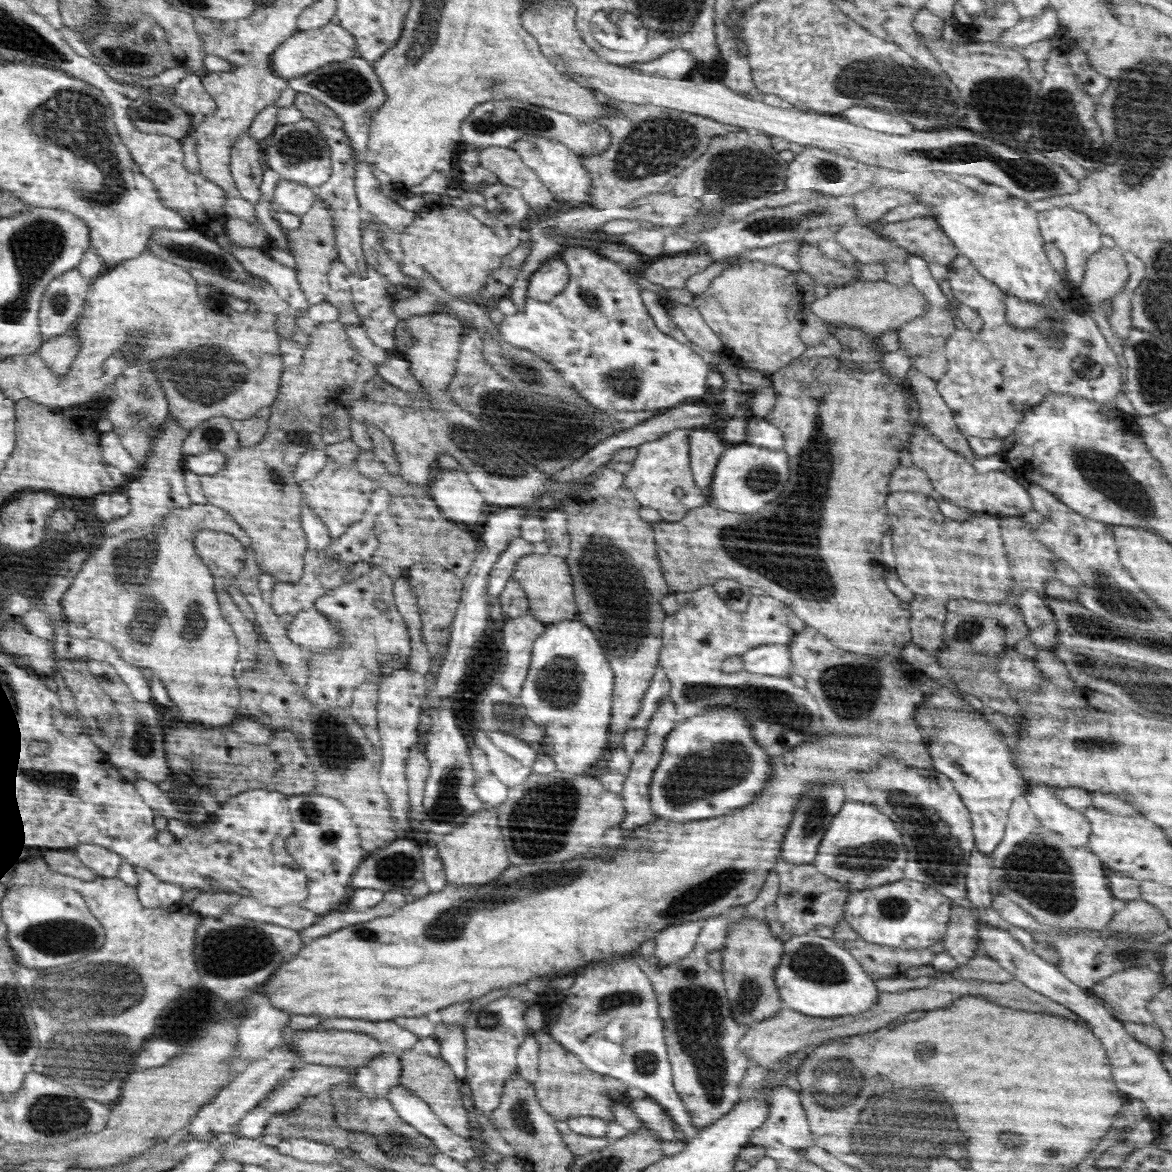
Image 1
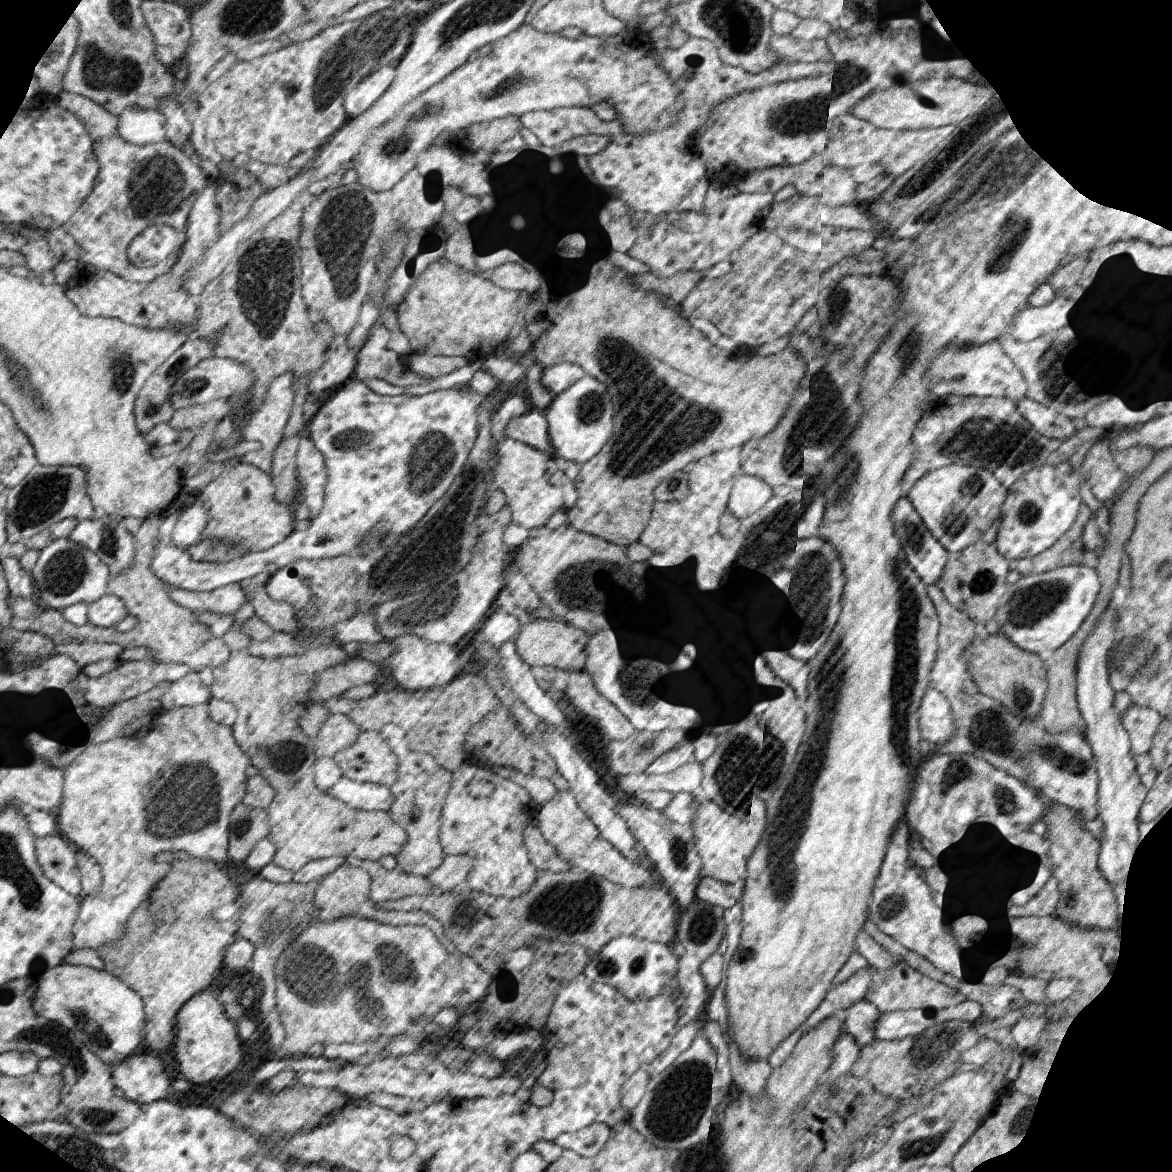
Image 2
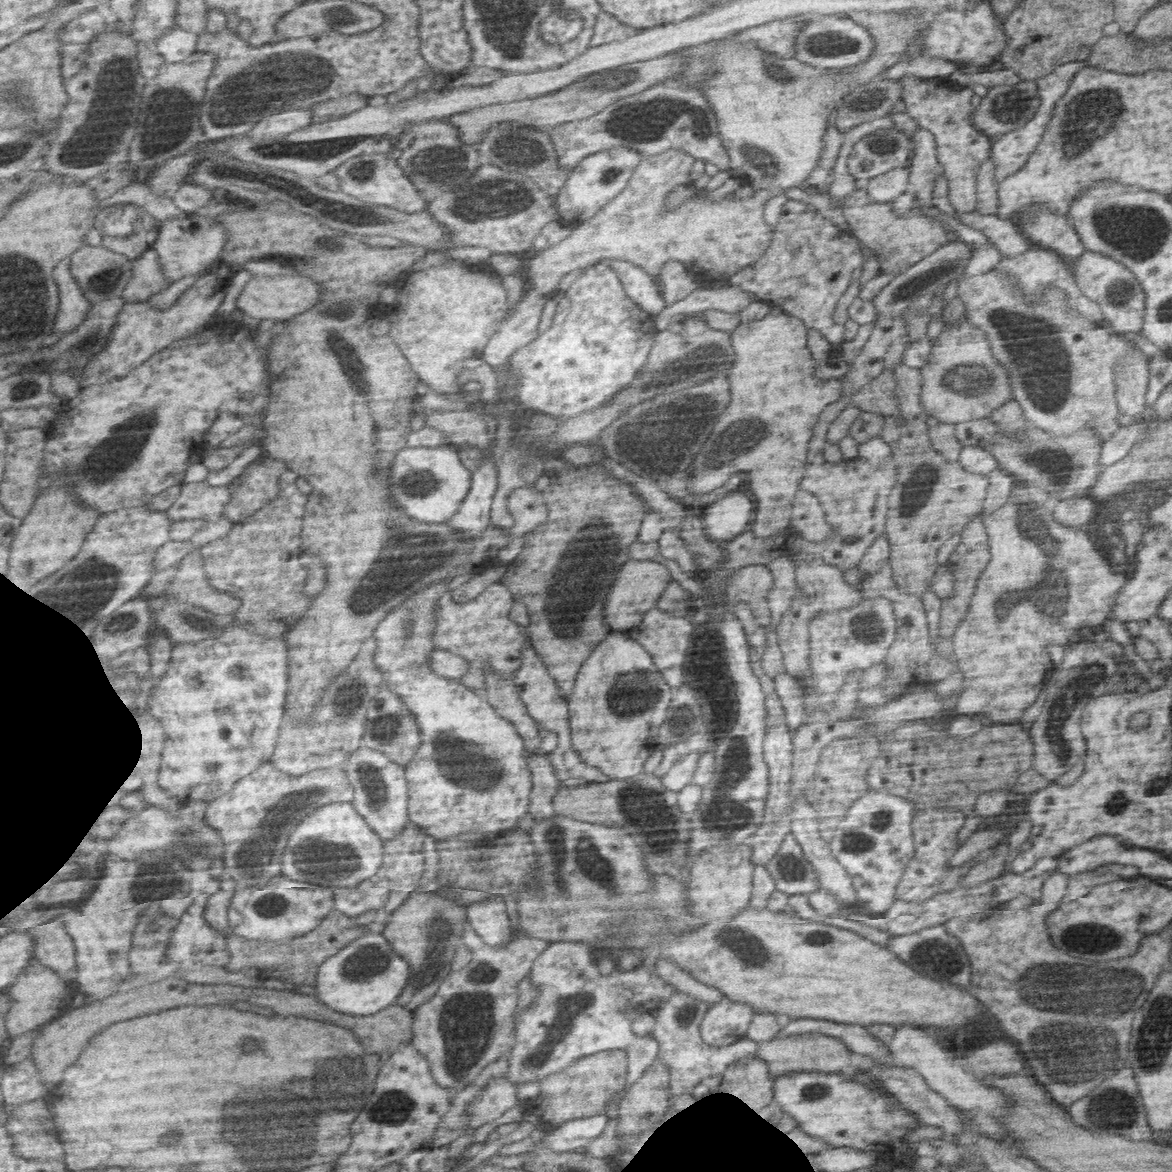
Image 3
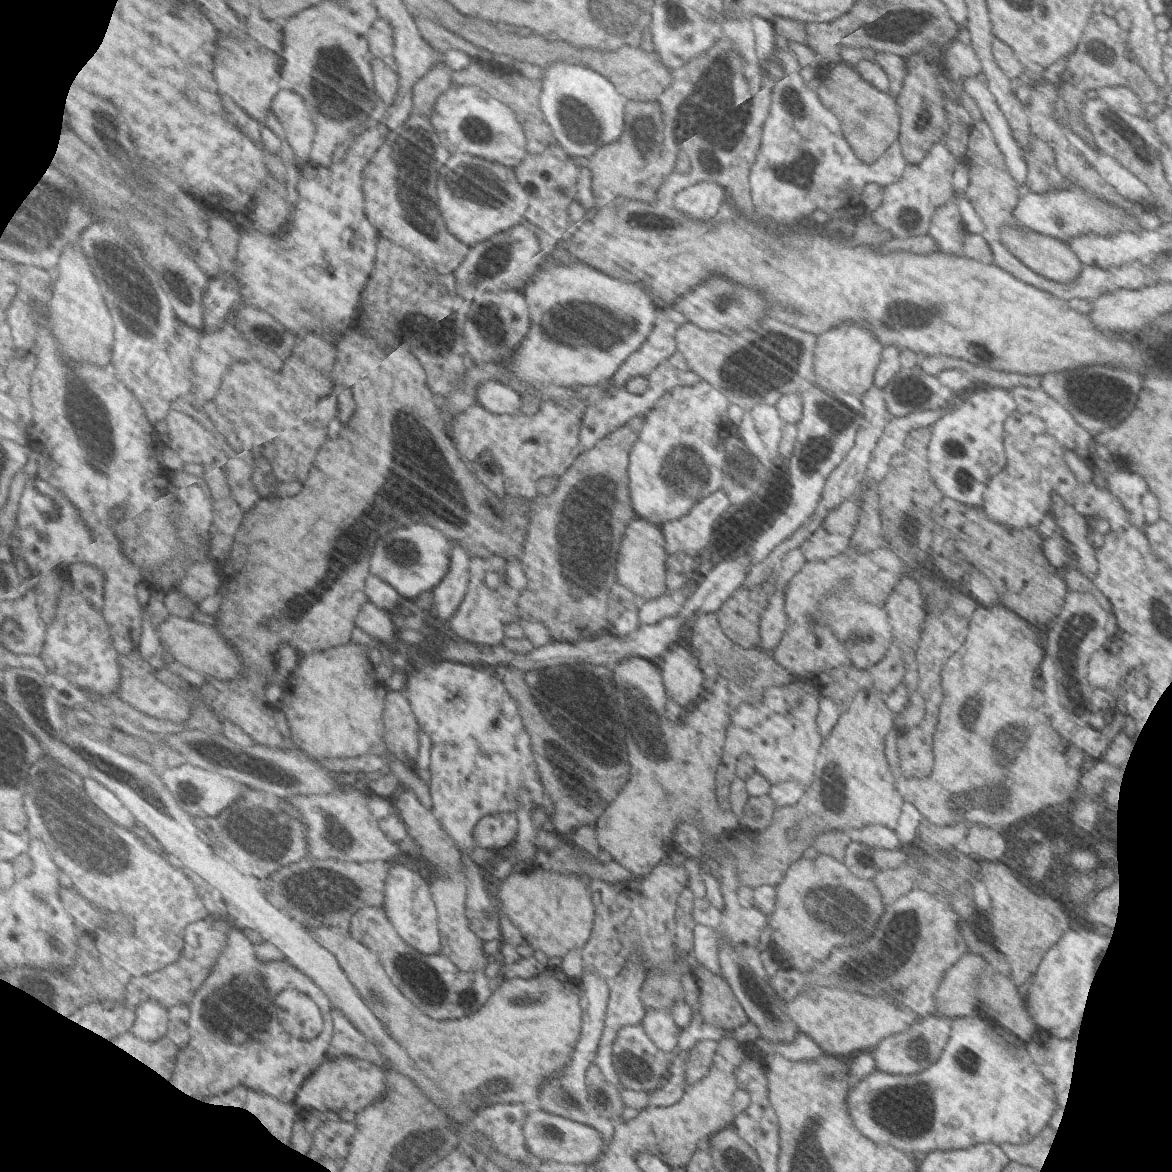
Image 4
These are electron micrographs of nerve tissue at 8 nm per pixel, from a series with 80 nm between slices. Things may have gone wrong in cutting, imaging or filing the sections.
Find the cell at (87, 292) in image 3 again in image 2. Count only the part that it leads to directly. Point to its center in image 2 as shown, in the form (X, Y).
(622, 0)

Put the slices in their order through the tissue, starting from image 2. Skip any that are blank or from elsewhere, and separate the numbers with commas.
2, 1, 4, 3

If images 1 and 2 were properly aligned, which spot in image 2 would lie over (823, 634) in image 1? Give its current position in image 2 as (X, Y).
(756, 442)

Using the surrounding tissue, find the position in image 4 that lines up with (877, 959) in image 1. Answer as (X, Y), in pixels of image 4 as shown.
(517, 92)

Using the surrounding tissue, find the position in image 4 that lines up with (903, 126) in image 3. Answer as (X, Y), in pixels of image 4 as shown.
(647, 1095)

